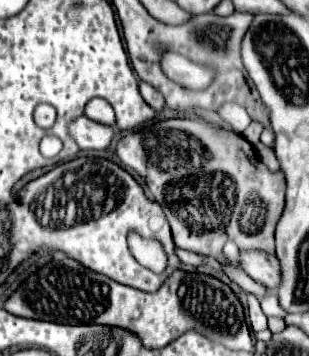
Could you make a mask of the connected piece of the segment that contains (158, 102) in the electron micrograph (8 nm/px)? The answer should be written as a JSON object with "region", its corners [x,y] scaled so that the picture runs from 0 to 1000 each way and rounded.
{"region":[[[453,225],[453,264],[472,281],[472,292],[492,298],[498,309],[524,309],[531,303],[531,270],[511,253],[498,253],[485,236],[460,230],[460,225]]]}

